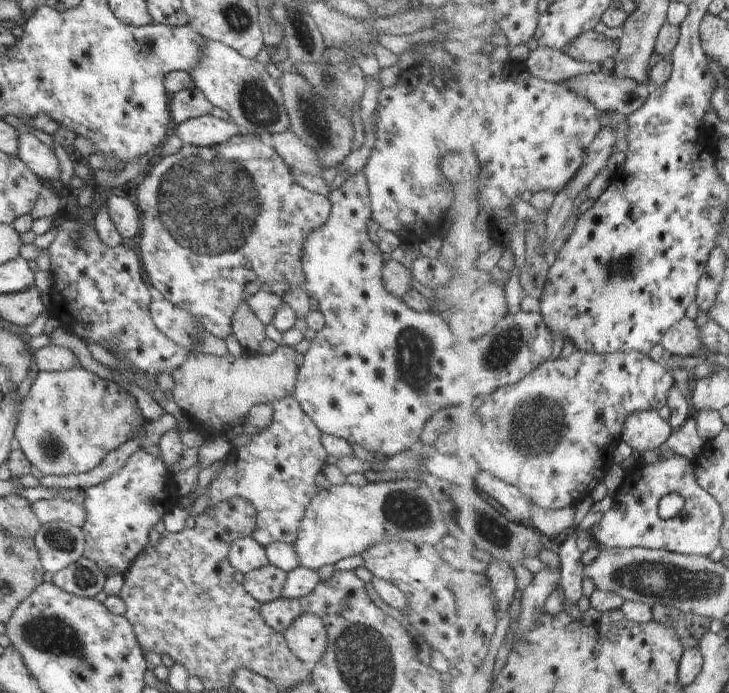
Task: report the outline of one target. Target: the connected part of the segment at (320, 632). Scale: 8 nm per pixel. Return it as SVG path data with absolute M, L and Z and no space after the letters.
M310 611L298 616L283 635L288 648L310 668L320 660L327 649L327 628L323 620Z

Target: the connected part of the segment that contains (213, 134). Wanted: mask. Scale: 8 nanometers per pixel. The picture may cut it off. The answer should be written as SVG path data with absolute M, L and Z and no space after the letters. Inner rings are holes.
M211 114L191 118L176 126L176 135L183 144L195 147L213 147L225 143L240 132L236 123Z

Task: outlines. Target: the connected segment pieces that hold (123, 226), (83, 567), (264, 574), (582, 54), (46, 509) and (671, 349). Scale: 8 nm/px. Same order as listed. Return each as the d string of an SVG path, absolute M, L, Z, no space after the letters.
M112 194L107 199L107 209L112 224L120 236L128 243L129 239L139 234L138 220L140 212L124 194Z
M82 556L66 568L54 573L53 583L70 594L94 599L104 590L105 574L98 565Z
M270 564L244 575L245 579L242 584L244 590L247 590L252 598L261 603L267 603L280 597L287 581L287 572Z
M589 30L583 32L581 37L576 38L573 45L564 51L576 60L600 66L606 58L618 56L620 47L621 40L612 40L603 33Z
M51 498L37 500L31 504L35 517L41 524L52 521L66 521L74 526L82 528L87 521L85 506L76 504L64 498Z
M684 317L677 322L665 335L661 344L667 354L689 357L692 352L700 349L703 340L696 320Z

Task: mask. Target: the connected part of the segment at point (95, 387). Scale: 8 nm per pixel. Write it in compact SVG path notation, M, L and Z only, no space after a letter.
M83 368L39 371L19 407L16 442L43 476L92 470L108 452L136 437L142 438L144 446L152 444L144 437L145 426L152 421L144 418L135 397Z

